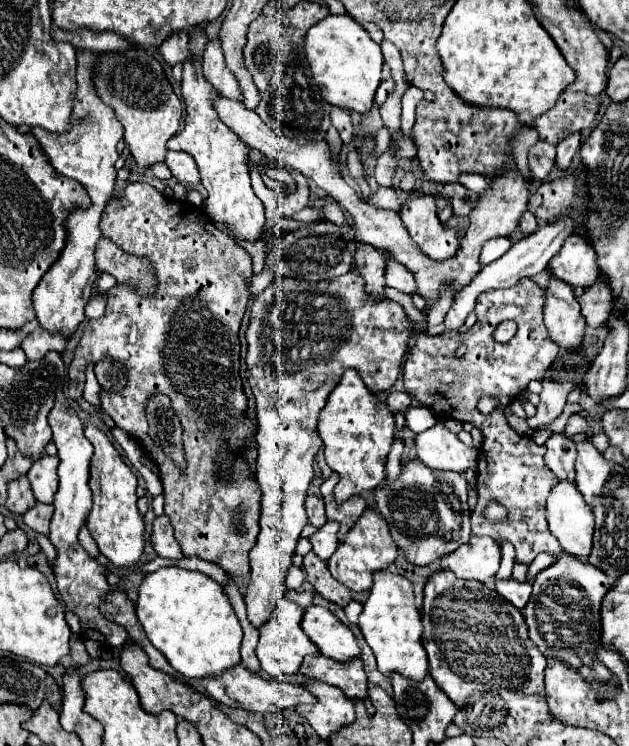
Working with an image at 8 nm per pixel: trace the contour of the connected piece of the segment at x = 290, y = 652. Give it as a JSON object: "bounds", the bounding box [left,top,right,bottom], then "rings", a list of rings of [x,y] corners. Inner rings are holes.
{"bounds":[255,598,320,678],"rings":[[[280,598],[274,612],[264,626],[260,626],[260,642],[258,642],[255,653],[260,662],[262,670],[274,678],[284,678],[288,674],[296,674],[300,669],[306,655],[317,655],[320,653],[317,646],[308,638],[300,628],[300,618],[304,614],[304,608],[298,604]]]}

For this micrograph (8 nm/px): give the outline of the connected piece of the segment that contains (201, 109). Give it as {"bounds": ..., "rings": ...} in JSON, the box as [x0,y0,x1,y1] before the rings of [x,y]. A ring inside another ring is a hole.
{"bounds":[168,26,264,240],"rings":[[[194,26],[190,30],[190,50],[192,60],[184,62],[184,74],[182,74],[182,96],[186,104],[186,126],[180,134],[172,136],[168,140],[168,150],[182,150],[188,152],[200,170],[202,186],[208,190],[208,200],[202,204],[204,214],[210,220],[226,222],[234,236],[240,240],[258,240],[264,228],[264,204],[258,200],[258,196],[252,190],[250,182],[250,170],[248,170],[248,152],[250,148],[216,118],[216,110],[212,110],[212,98],[220,98],[220,92],[206,82],[202,72],[202,56],[204,48],[208,44],[206,30],[202,26]]]}

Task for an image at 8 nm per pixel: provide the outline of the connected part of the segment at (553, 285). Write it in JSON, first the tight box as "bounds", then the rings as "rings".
{"bounds":[544,278,584,350],"rings":[[[560,278],[548,280],[546,304],[544,304],[544,322],[552,340],[560,348],[578,350],[584,336],[584,316],[580,314],[580,304],[574,296],[574,288]]]}

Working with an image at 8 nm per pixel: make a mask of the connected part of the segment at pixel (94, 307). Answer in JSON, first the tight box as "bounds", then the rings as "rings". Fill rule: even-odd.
{"bounds":[86,294,106,318],"rings":[[[94,294],[86,306],[86,318],[98,318],[106,310],[106,294]]]}

